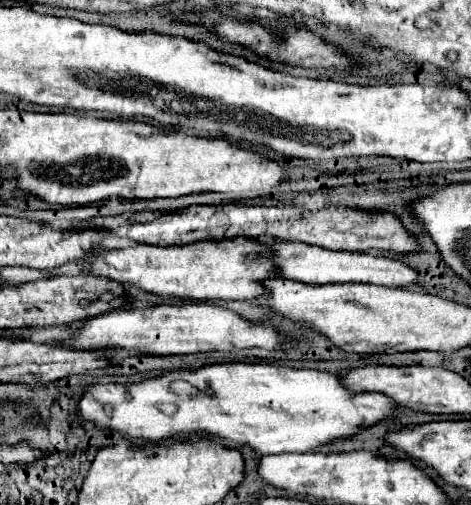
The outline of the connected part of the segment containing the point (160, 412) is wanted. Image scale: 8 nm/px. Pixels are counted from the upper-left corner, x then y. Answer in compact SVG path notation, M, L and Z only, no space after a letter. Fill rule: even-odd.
M227 363L201 367L197 371L173 371L165 373L161 379L147 379L133 385L93 385L85 391L79 401L79 417L91 421L99 427L121 431L125 437L145 437L149 441L173 437L179 433L207 433L217 435L227 441L245 443L261 455L297 451L305 453L317 449L333 439L353 437L363 429L379 425L387 419L397 417L397 405L391 397L377 391L351 391L343 385L337 373L323 373L313 369L293 369L269 363ZM181 381L191 389L175 391L173 385Z

